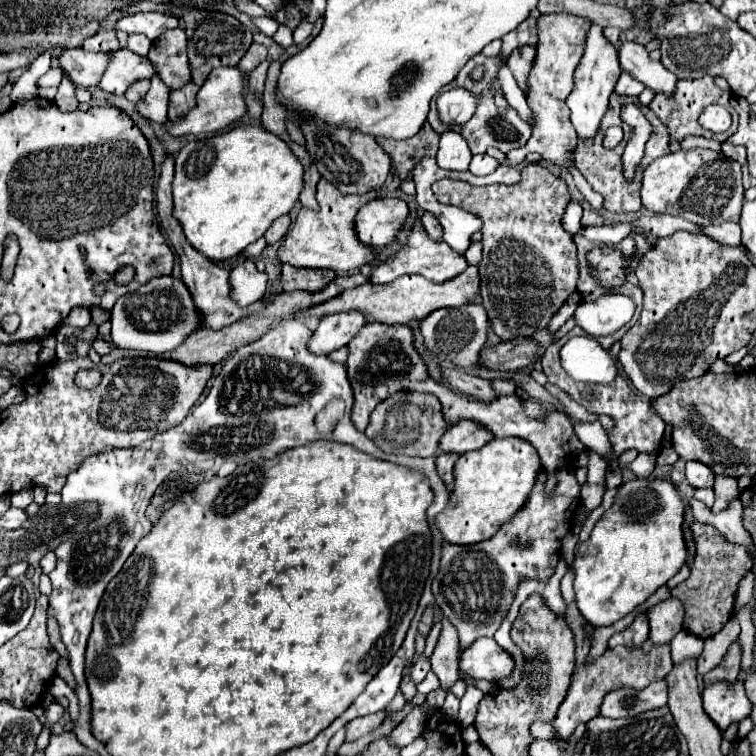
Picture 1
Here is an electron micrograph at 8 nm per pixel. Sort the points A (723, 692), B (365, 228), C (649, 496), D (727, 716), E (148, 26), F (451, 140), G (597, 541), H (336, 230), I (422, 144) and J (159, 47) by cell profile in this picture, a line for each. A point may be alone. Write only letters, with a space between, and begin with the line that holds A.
A D
B
C G
E
F
H
I
J

